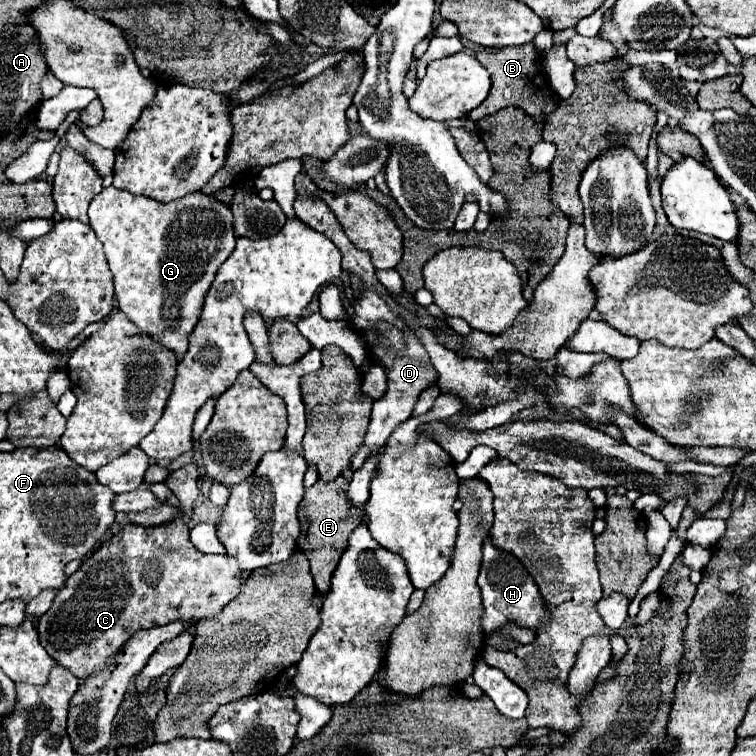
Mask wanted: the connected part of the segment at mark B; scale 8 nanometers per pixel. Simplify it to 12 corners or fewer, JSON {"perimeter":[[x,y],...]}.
{"perimeter":[[535,42],[477,50],[489,96],[469,118],[527,108],[539,122],[557,108]]}

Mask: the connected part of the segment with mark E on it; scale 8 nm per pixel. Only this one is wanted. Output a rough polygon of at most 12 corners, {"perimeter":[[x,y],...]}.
{"perimeter":[[349,482],[313,484],[299,504],[299,550],[319,592],[365,522]]}

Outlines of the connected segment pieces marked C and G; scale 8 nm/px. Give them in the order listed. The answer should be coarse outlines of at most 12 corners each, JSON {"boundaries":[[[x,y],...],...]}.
{"boundaries":[[[183,516],[123,526],[67,578],[37,632],[81,682],[139,628],[221,612],[245,572]],[[109,186],[89,222],[117,308],[181,360],[237,238],[203,192]]]}

